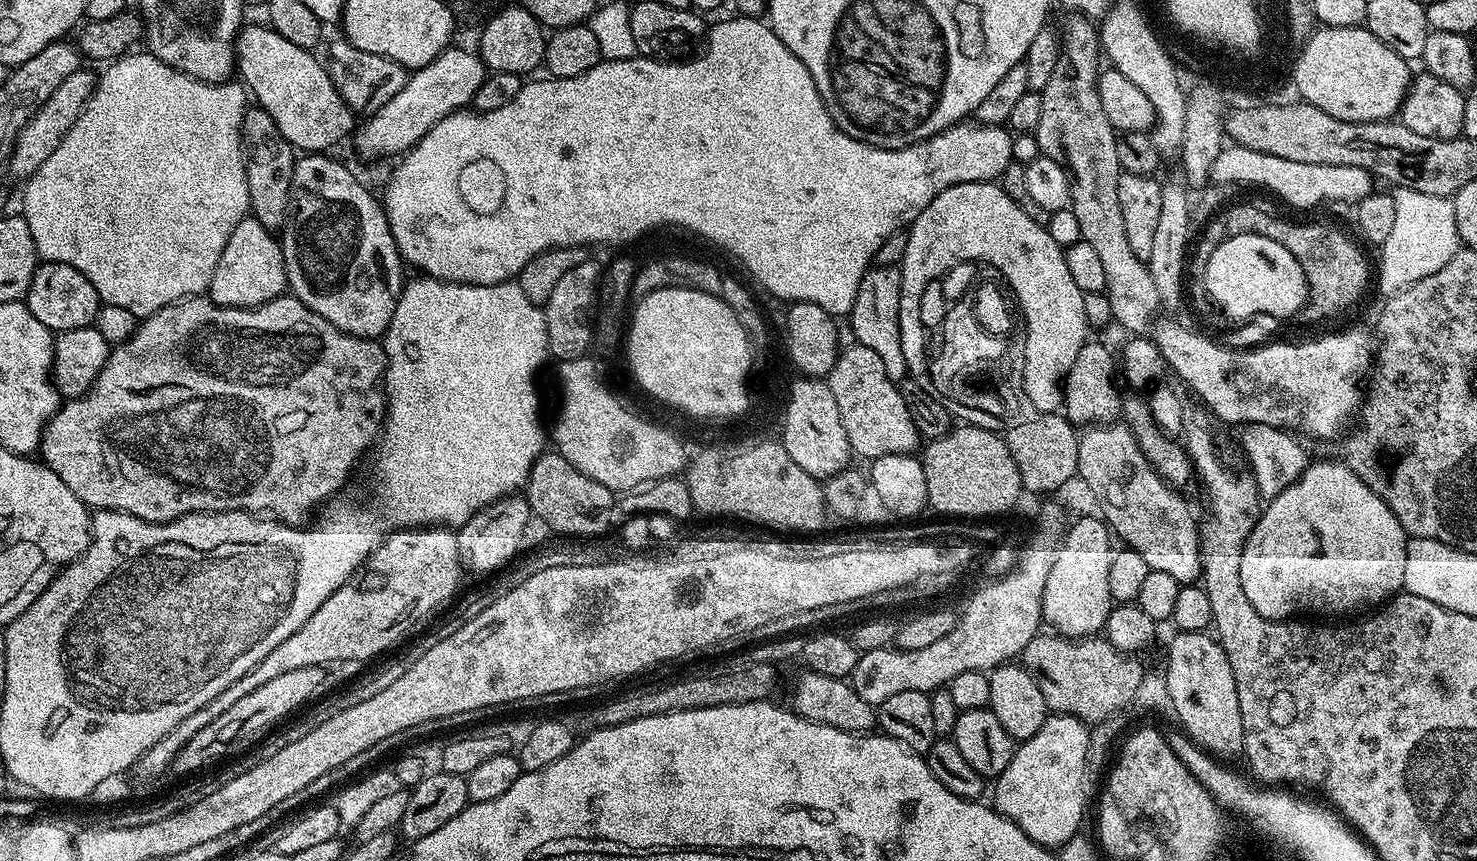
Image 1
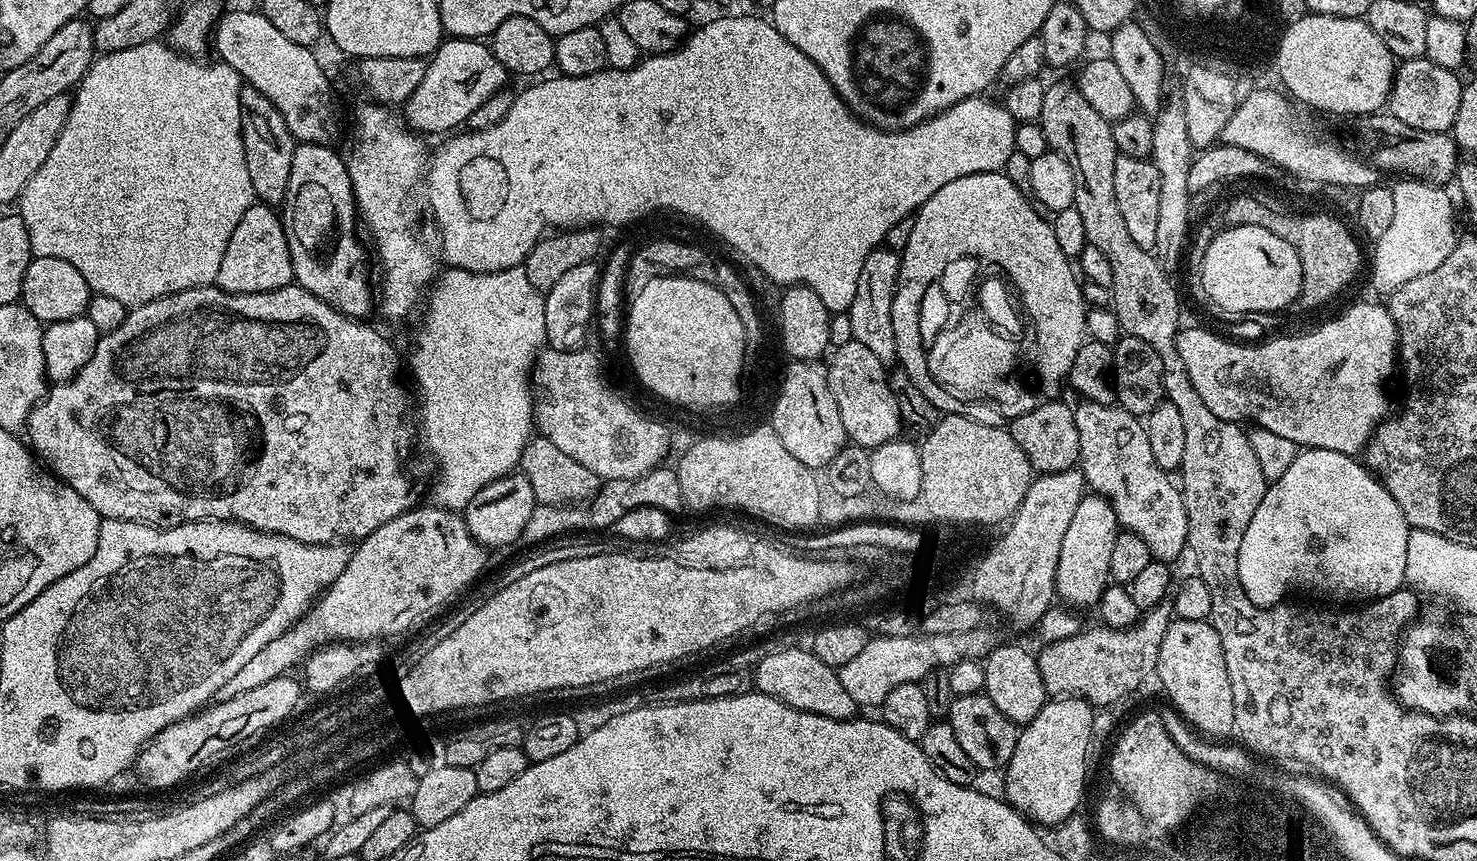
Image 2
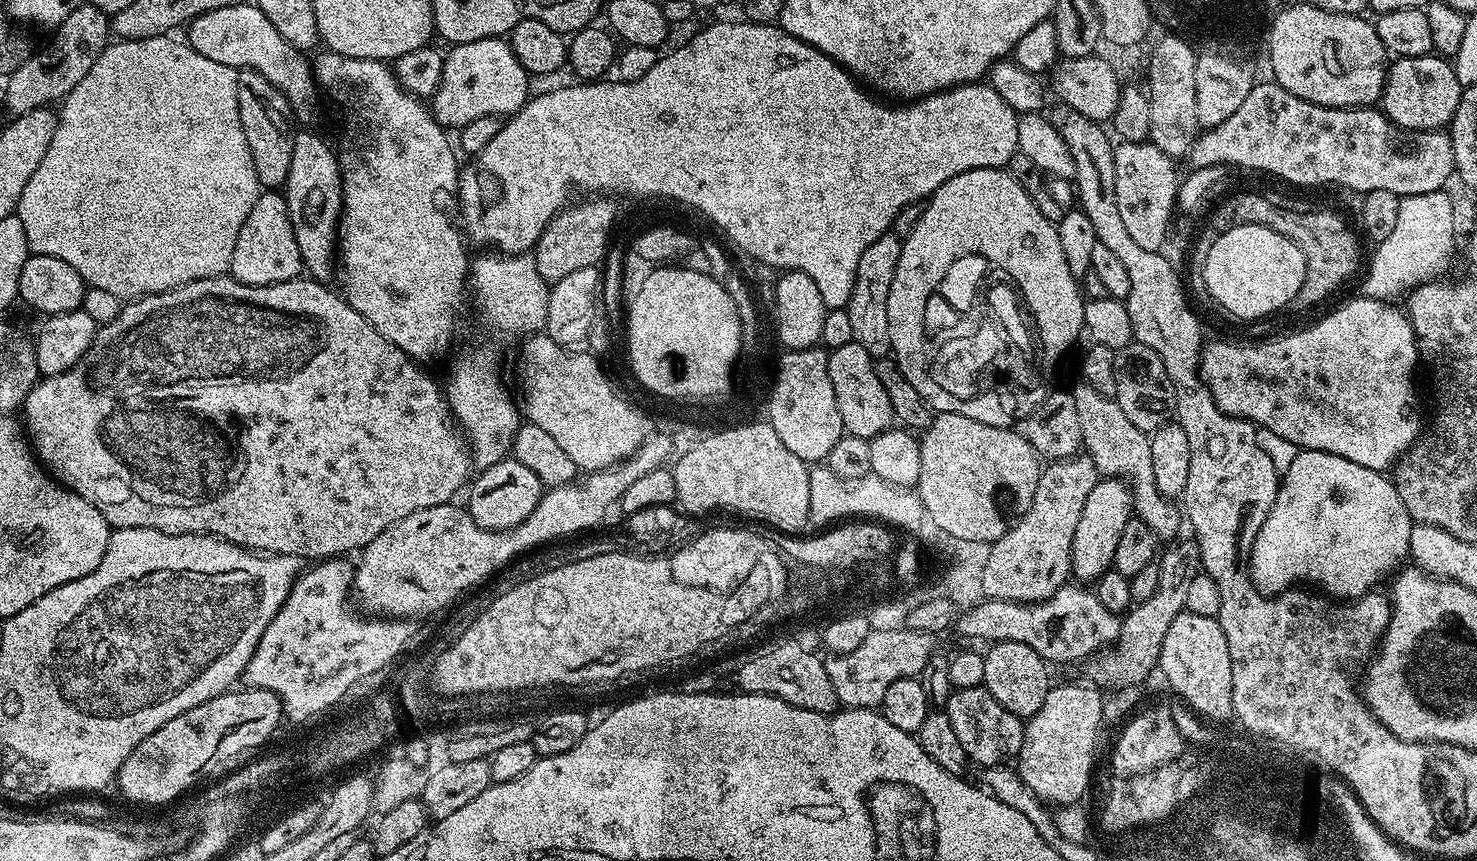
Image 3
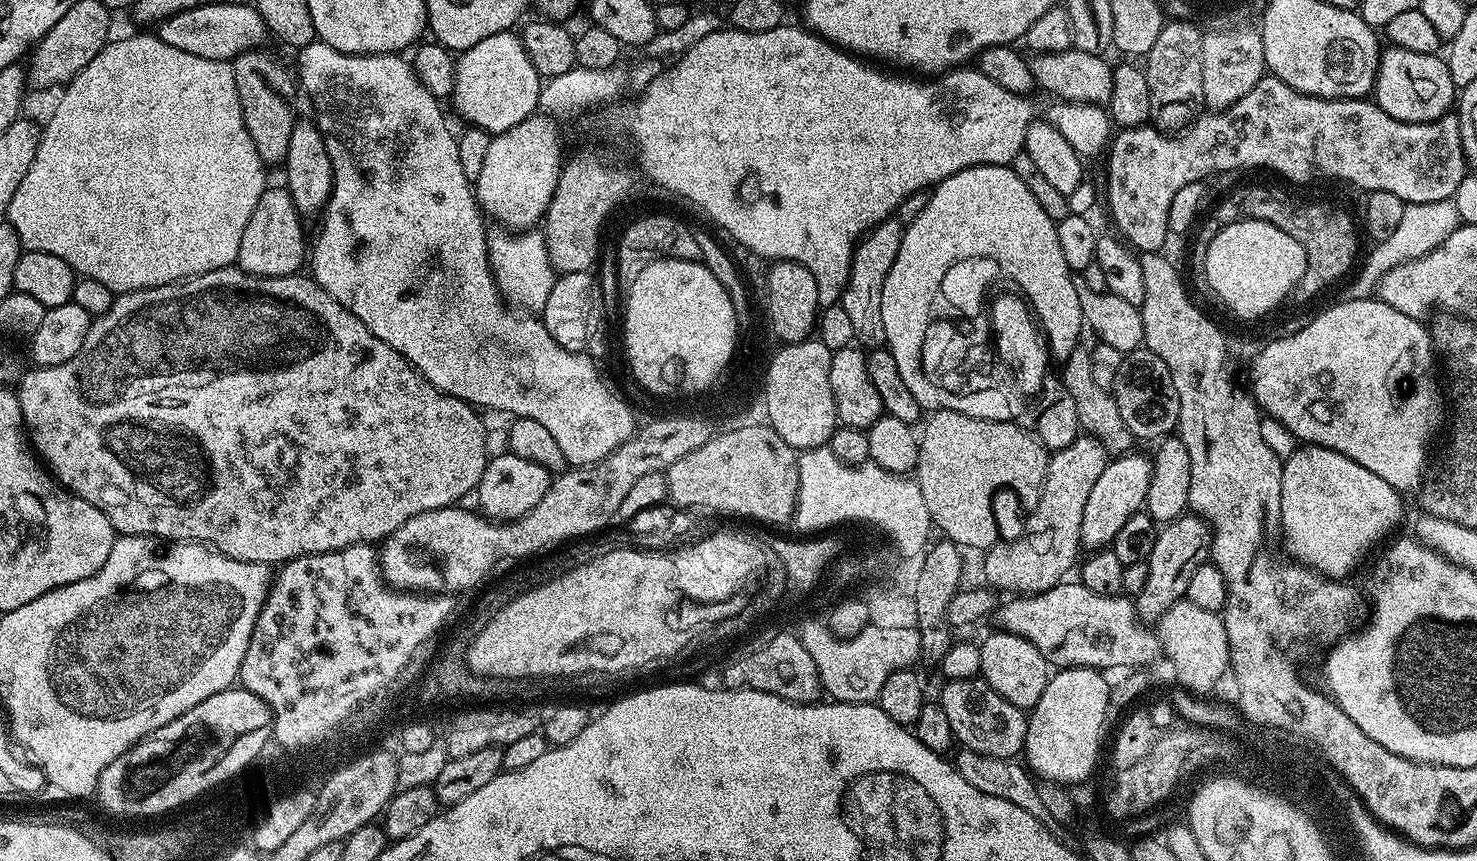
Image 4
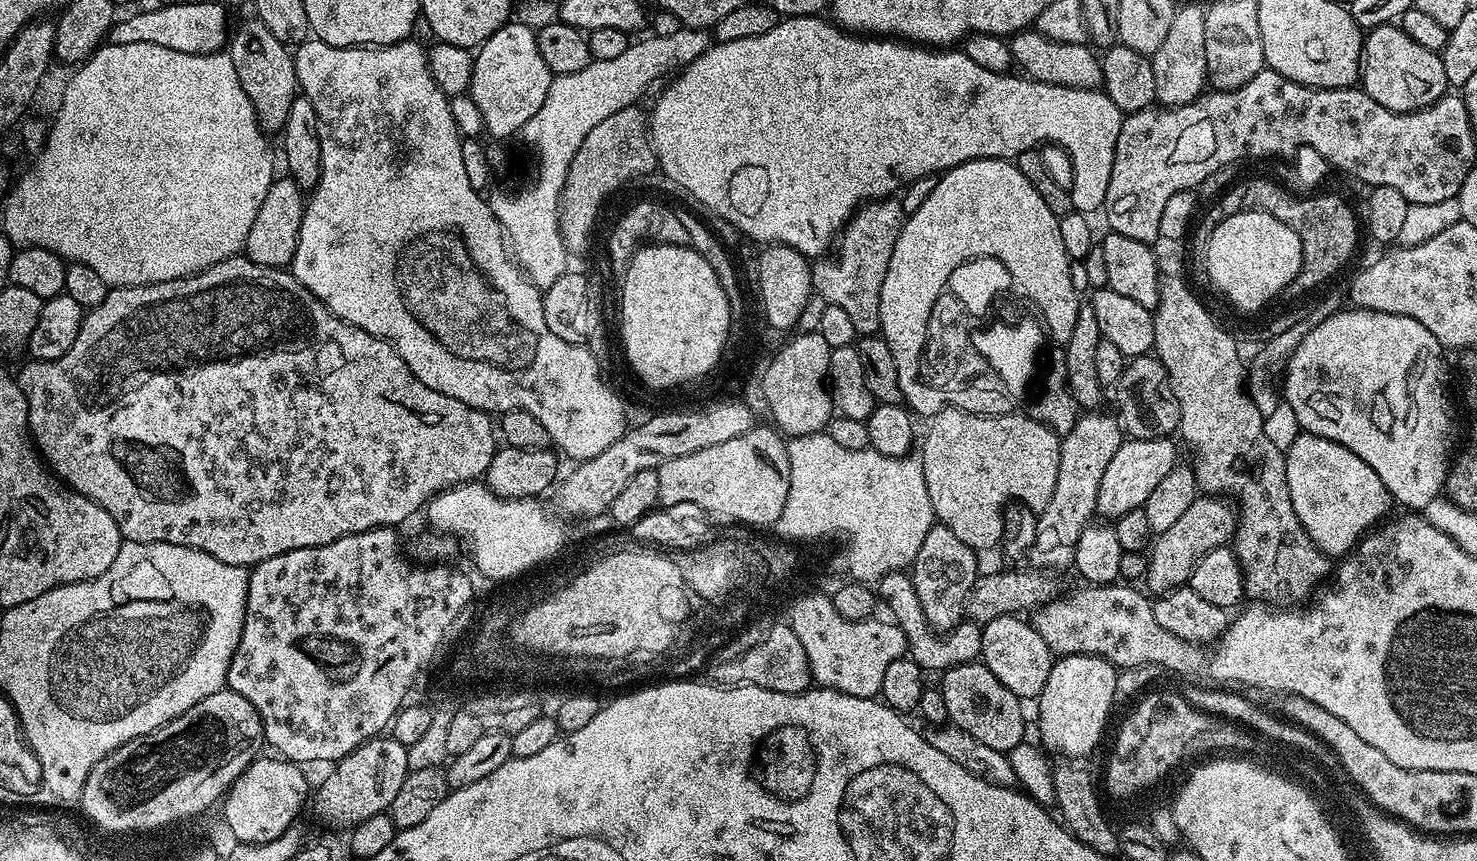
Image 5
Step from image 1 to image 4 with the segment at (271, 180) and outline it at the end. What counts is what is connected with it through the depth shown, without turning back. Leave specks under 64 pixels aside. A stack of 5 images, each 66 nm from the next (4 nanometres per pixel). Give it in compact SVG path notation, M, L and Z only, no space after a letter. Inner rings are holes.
M253 50L245 52L243 56L237 56L231 61L234 70L234 86L238 86L238 98L242 106L242 118L246 122L246 130L250 134L250 138L254 142L254 148L258 150L258 154L264 160L265 165L276 166L283 165L286 158L286 150L290 146L290 134L294 123L294 115L292 116L292 108L286 101L292 96L292 88L294 92L294 76L291 71L288 72L275 60L272 56L259 56L259 51Z

